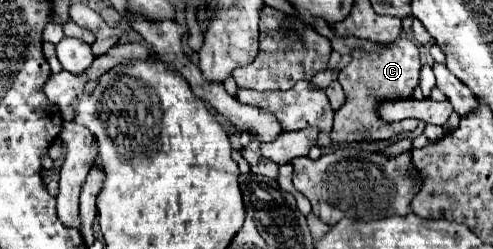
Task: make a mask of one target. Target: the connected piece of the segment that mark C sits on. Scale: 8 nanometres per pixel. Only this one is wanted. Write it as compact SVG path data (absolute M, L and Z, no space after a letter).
M395 39L381 53L371 53L365 49L355 49L351 53L351 63L339 73L339 83L347 93L347 103L335 113L335 125L331 129L333 143L355 143L355 141L389 141L399 139L405 133L411 133L419 121L405 119L399 123L383 123L375 115L375 107L379 99L375 95L381 93L401 93L403 97L411 97L415 87L419 85L419 51L415 43L409 39Z

